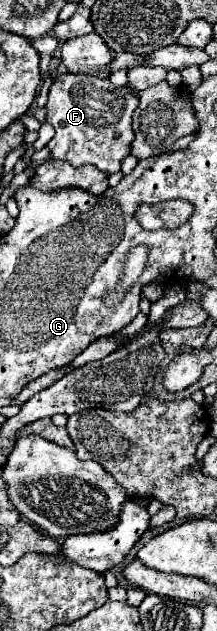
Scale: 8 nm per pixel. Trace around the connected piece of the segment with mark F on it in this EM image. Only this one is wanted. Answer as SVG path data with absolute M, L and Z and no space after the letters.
M64 73L50 85L46 107L46 121L56 129L56 135L48 143L54 159L66 159L74 165L90 163L108 173L120 171L120 163L130 155L134 139L132 113L138 107L138 97L134 93L94 75Z

